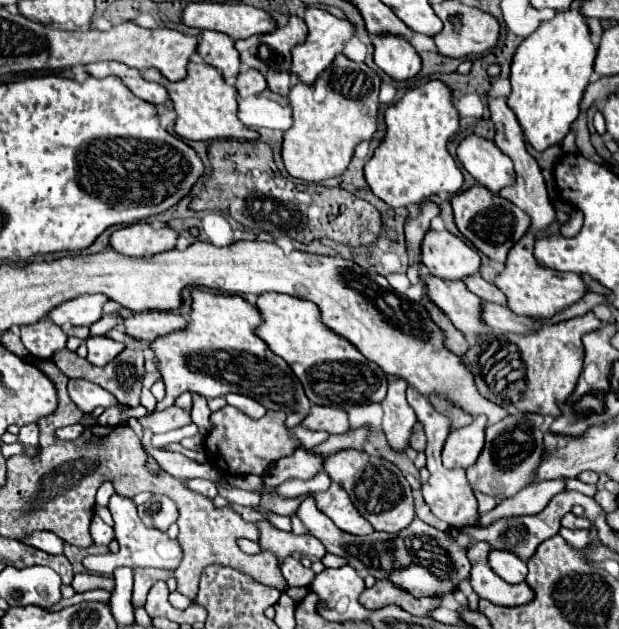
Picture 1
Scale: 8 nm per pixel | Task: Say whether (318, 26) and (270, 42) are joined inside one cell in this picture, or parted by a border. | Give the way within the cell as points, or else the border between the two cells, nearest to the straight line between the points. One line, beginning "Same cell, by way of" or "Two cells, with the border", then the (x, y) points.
Two cells, with the border (292, 72), (292, 50), (294, 49), (294, 46), (300, 45), (302, 42), (305, 42), (305, 39), (309, 34), (308, 27), (304, 19)

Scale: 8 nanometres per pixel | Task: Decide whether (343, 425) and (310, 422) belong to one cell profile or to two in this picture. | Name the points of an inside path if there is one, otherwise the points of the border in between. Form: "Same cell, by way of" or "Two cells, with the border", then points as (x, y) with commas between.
Same cell, by way of (336, 416)

